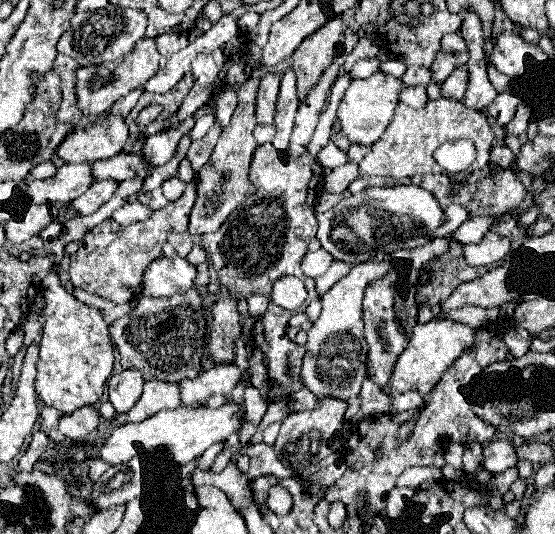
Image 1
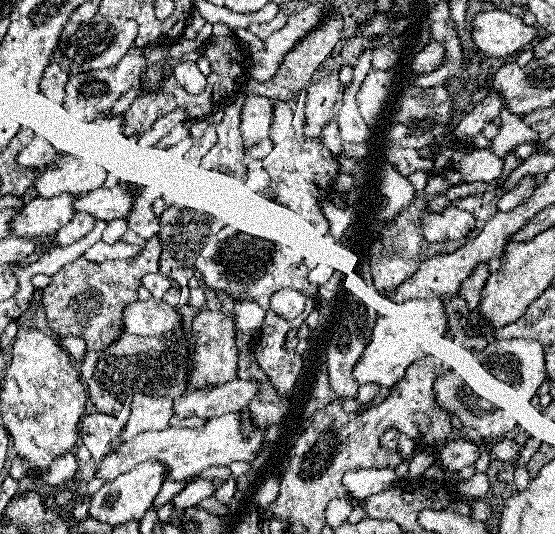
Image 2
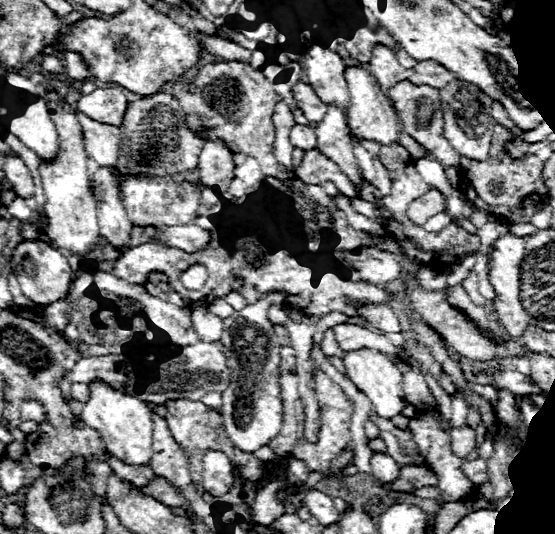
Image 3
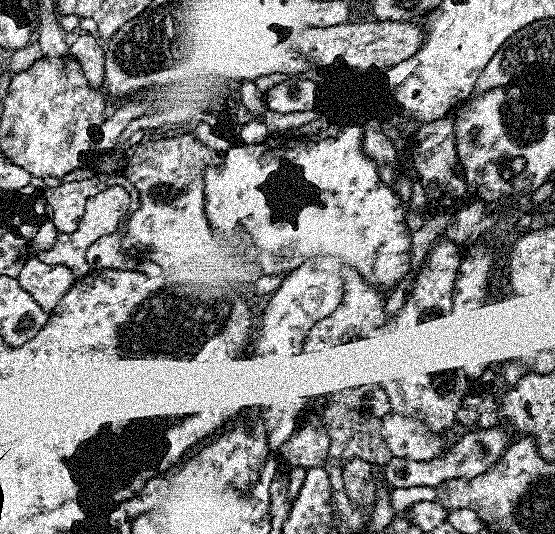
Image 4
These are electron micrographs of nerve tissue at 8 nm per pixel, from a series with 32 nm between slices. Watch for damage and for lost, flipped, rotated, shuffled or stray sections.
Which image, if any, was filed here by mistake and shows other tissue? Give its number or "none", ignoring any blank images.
4

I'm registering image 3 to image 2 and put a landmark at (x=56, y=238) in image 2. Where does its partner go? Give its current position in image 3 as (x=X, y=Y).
(x=299, y=78)

